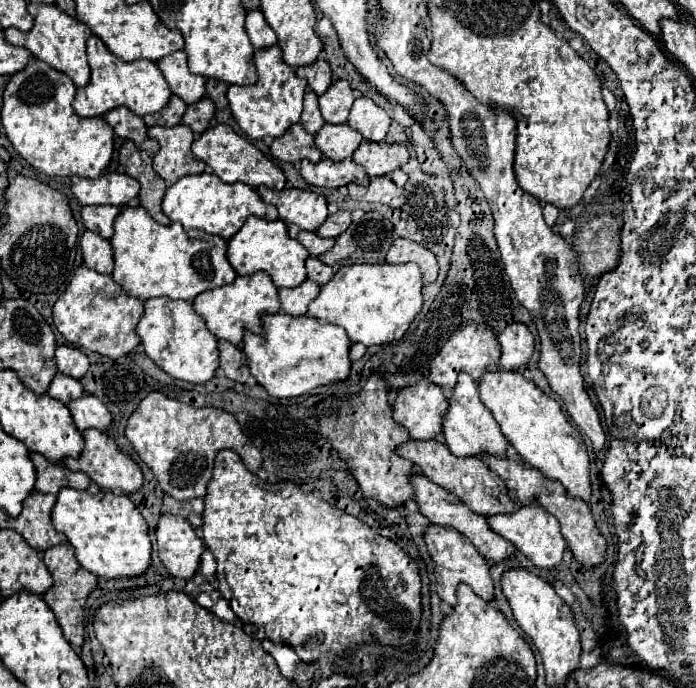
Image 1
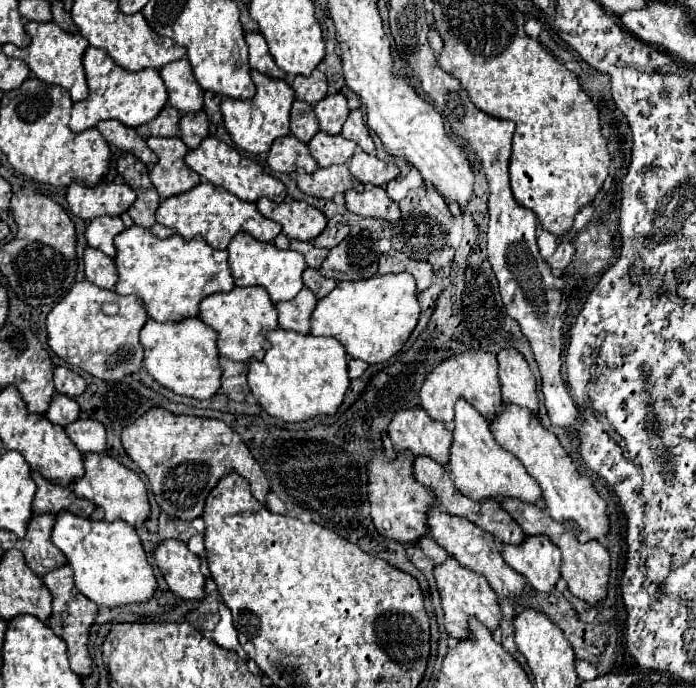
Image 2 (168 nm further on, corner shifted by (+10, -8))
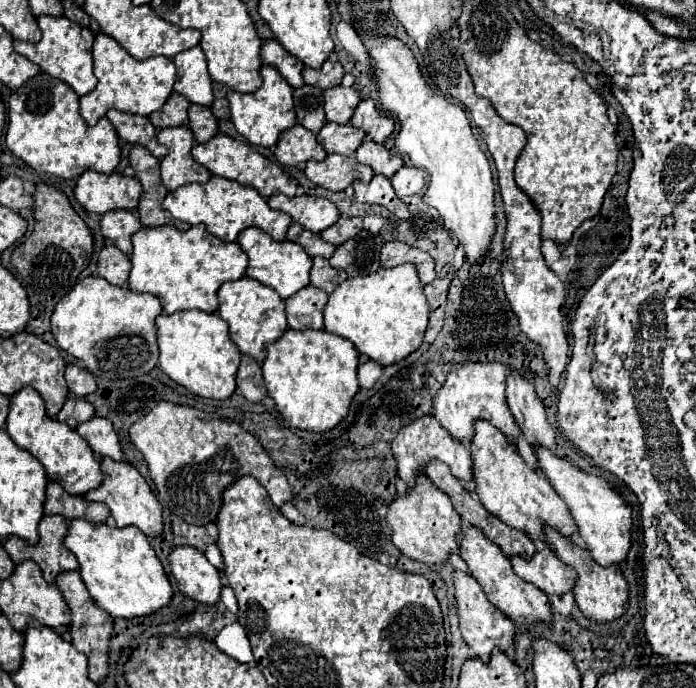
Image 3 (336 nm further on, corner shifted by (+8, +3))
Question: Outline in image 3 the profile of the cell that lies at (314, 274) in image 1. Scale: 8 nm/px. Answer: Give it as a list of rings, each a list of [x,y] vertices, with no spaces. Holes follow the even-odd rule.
[[[313,258],[313,268],[311,268],[311,284],[325,290],[325,292],[333,292],[343,280],[347,278],[347,274],[343,270],[335,270],[331,268],[327,258]]]

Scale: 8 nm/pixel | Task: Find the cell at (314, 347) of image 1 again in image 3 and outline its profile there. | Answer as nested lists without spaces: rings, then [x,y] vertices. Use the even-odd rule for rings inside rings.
[[[287,328],[279,340],[267,344],[267,358],[261,364],[263,380],[289,426],[323,432],[347,416],[349,404],[359,390],[357,356],[359,352],[349,340],[325,330],[295,332]]]

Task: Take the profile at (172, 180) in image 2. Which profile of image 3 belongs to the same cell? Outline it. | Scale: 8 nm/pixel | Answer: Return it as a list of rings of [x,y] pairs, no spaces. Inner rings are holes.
[[[187,126],[163,128],[157,132],[157,140],[169,148],[169,154],[161,160],[161,180],[169,192],[189,182],[205,184],[211,178],[211,172],[191,156],[195,138]]]

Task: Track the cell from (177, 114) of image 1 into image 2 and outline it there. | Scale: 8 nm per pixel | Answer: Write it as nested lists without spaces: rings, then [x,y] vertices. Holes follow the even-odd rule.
[[[165,105],[163,111],[149,123],[145,125],[139,125],[135,131],[143,137],[143,139],[149,139],[149,137],[175,137],[179,133],[179,119],[181,119],[181,113],[171,107],[171,105]]]

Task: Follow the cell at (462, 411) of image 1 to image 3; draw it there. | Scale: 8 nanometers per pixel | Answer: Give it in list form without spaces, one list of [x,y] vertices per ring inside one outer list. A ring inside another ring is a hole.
[[[475,420],[473,424],[475,436],[471,440],[471,458],[473,458],[473,484],[475,494],[481,500],[481,504],[497,518],[501,518],[505,524],[519,528],[529,534],[529,538],[545,540],[543,526],[555,526],[563,536],[571,536],[577,526],[565,506],[565,502],[557,496],[553,486],[547,478],[539,476],[535,468],[531,468],[521,454],[509,444],[507,436],[499,432],[493,424],[487,424],[487,420]]]

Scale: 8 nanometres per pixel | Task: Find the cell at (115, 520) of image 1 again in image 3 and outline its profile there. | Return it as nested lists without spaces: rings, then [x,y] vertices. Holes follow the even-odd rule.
[[[69,520],[63,546],[77,556],[79,572],[91,598],[113,618],[145,616],[169,604],[173,588],[155,550],[139,528],[111,528],[89,520]]]

